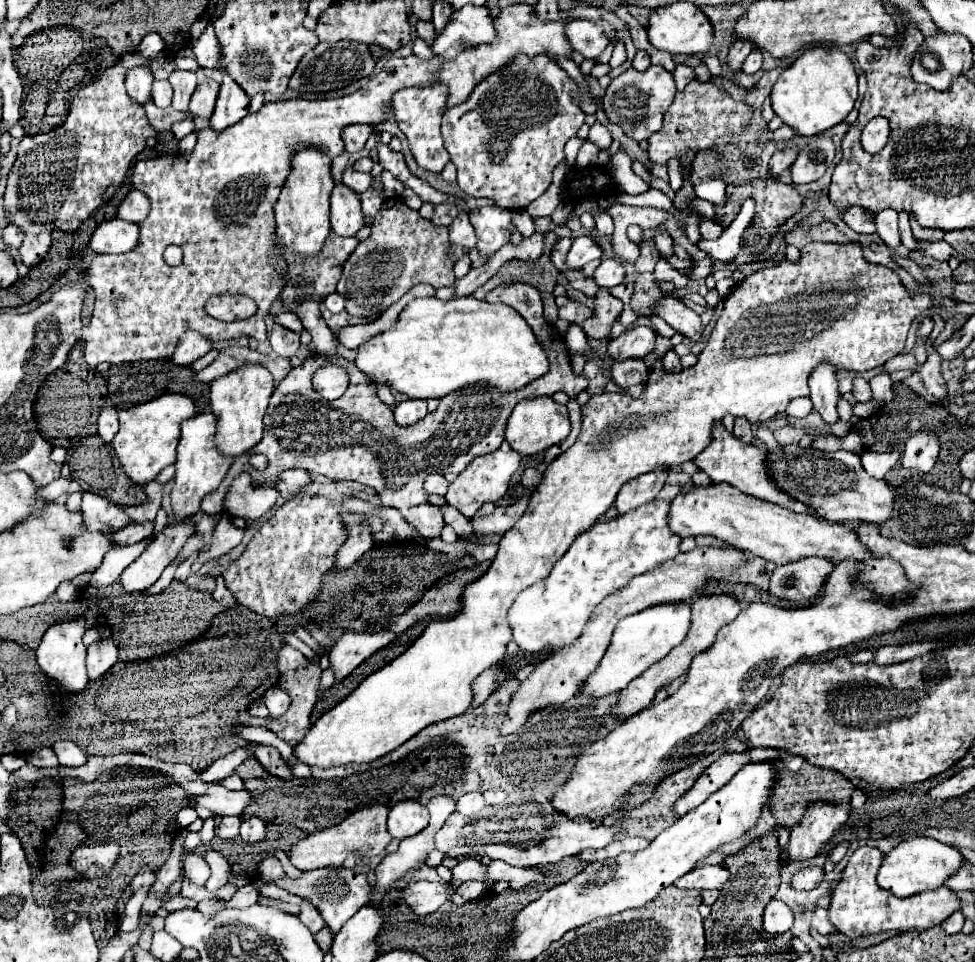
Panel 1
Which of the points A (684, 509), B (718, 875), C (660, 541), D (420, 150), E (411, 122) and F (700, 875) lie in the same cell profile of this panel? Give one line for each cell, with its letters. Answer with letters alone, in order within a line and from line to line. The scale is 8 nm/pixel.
A
B F
C
D E

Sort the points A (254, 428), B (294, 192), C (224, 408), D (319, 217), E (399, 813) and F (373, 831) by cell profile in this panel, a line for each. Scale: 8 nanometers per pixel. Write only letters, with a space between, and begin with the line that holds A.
A C
B D
E
F

